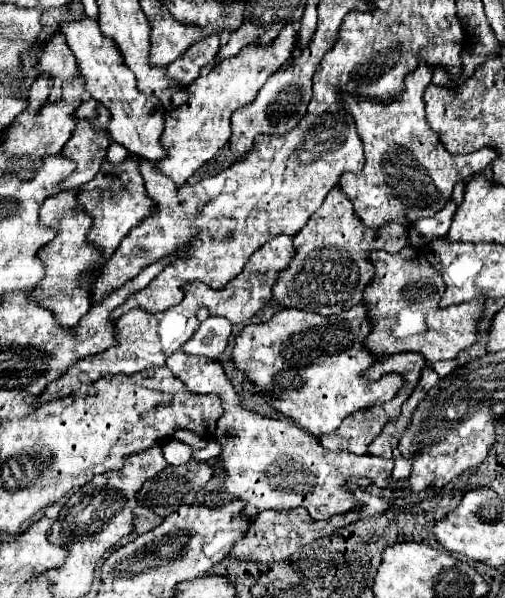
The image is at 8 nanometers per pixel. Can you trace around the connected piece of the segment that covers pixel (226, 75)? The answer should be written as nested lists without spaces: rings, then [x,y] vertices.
[[[287,25],[279,37],[269,47],[249,45],[239,55],[225,59],[223,63],[211,67],[207,73],[199,75],[191,85],[185,87],[189,99],[173,111],[165,115],[165,129],[161,135],[161,143],[167,151],[167,157],[153,163],[157,171],[169,177],[177,187],[187,183],[187,179],[209,159],[217,155],[217,151],[231,137],[231,115],[245,103],[251,103],[265,81],[289,61],[293,47],[297,43],[295,25]]]

